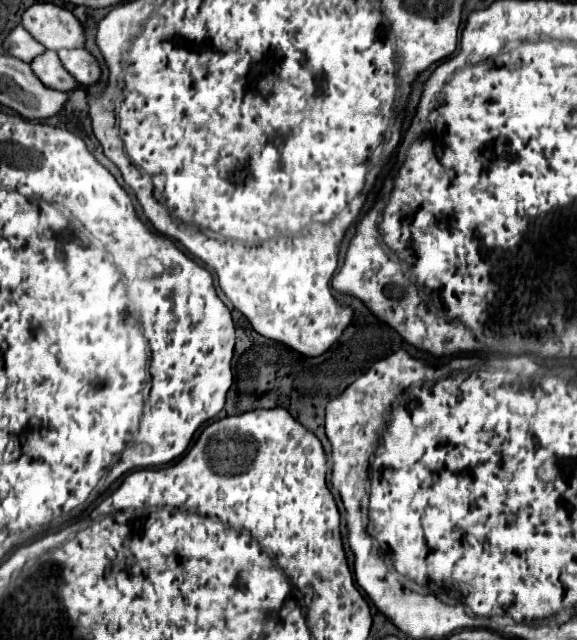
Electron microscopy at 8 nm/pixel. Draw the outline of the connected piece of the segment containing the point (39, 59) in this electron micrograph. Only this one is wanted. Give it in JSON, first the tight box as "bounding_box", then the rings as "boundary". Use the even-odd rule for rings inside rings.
{"bounding_box":[30,50,80,90],"boundary":[[[44,50],[40,56],[36,56],[32,62],[30,62],[30,68],[32,72],[36,72],[36,76],[40,78],[40,82],[48,88],[54,88],[54,90],[72,90],[72,88],[78,88],[80,84],[62,68],[60,60],[58,60],[58,54],[52,52],[52,50]]]}

